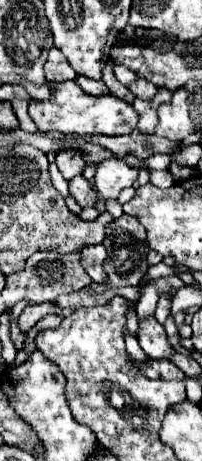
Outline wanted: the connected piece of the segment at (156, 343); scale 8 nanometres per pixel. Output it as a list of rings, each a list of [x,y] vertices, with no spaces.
[[[154,317],[140,323],[138,343],[144,349],[144,353],[152,359],[170,359],[176,355],[176,349],[168,343],[164,327]]]

